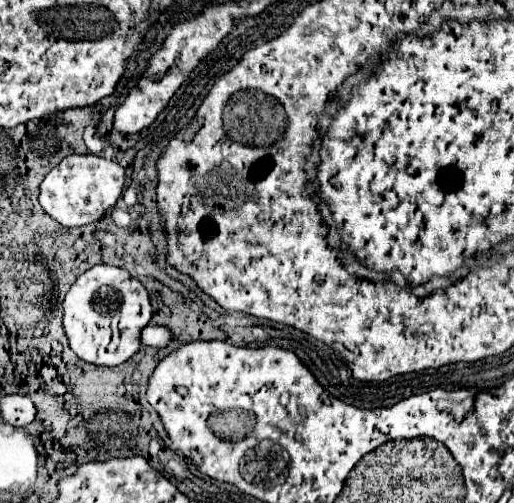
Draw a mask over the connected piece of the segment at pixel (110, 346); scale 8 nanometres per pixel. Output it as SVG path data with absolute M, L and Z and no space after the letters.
M93 266L77 278L63 300L63 328L71 350L85 362L95 364L99 352L105 356L101 366L119 366L141 346L141 330L153 316L147 290L127 270L117 266Z

